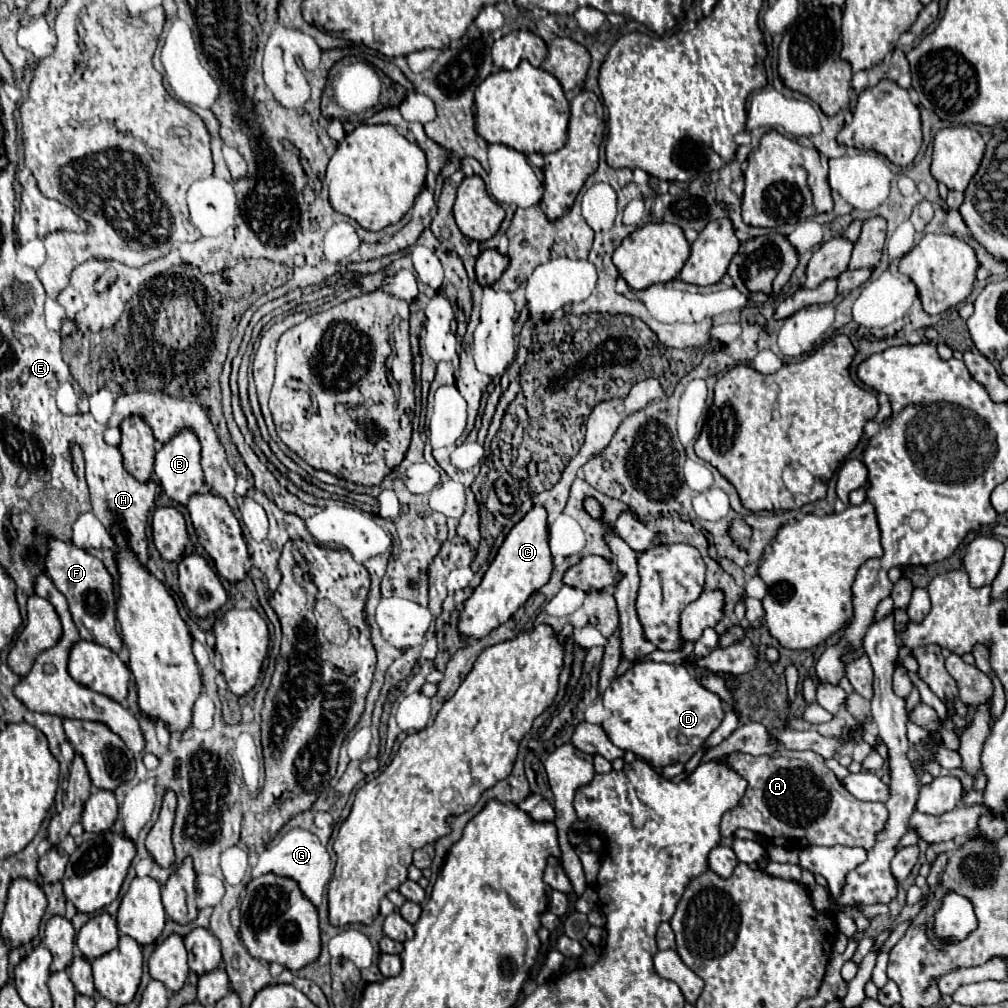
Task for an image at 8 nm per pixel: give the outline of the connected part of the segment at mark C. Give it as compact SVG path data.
M534 505L506 535L506 539L504 539L502 547L498 549L494 561L490 563L488 571L484 573L482 583L474 589L472 597L466 599L466 603L464 603L464 609L460 613L460 633L462 635L466 635L468 639L486 637L492 629L506 623L528 601L528 597L532 593L536 593L542 585L548 583L550 573L552 573L552 553L548 551L548 521L546 521L546 517L548 517L548 513L544 511L544 507Z

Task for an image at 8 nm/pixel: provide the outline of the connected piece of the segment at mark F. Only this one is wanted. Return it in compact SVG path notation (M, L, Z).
M48 539L46 553L46 575L52 579L54 587L68 599L70 615L80 631L80 637L86 641L100 643L114 653L120 653L122 639L116 631L116 597L112 587L112 577L104 569L102 561L92 557L88 551L76 547L74 543L66 543L60 539Z

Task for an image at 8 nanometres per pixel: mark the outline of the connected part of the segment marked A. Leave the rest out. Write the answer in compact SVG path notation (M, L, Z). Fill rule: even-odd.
M780 751L772 755L752 757L746 753L732 753L722 759L732 771L748 781L748 789L738 807L726 811L720 823L720 833L732 837L736 829L754 831L772 845L804 849L810 845L822 847L862 847L866 851L876 843L876 831L884 827L888 809L884 803L870 803L854 799L836 775L824 765L824 759L812 751L802 753Z

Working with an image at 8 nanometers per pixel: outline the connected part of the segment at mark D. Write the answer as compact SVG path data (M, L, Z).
M654 661L634 665L628 675L614 679L604 691L602 703L610 711L602 723L610 741L624 751L634 751L652 767L666 767L674 761L686 763L724 717L720 697L700 687L686 667Z

